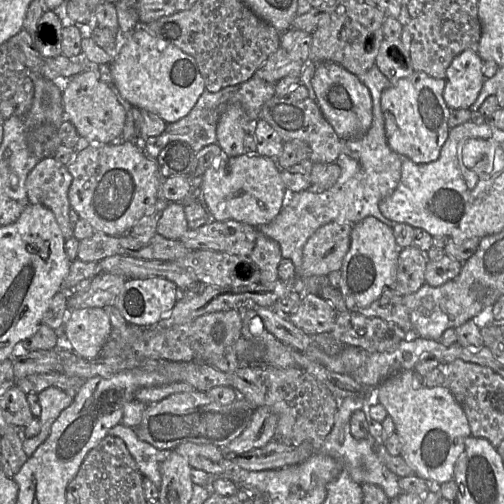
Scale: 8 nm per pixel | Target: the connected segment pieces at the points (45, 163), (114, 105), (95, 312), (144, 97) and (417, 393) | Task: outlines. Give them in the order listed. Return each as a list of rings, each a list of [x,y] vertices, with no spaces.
[[[53,157],[41,159],[26,179],[29,203],[50,209],[65,239],[73,236],[69,222],[71,205],[68,198],[71,183],[72,175],[66,165]]]
[[[93,69],[74,75],[63,92],[65,120],[70,121],[80,137],[88,144],[111,144],[117,142],[122,134],[126,112],[120,105],[109,84],[100,80]]]
[[[102,308],[69,309],[64,333],[74,353],[93,360],[100,356],[112,328],[109,316]]]
[[[144,28],[125,37],[125,45],[109,65],[120,94],[133,107],[159,116],[167,124],[185,117],[205,91],[196,60],[180,48],[148,33]]]
[[[414,369],[404,370],[369,389],[370,403],[383,405],[394,421],[402,440],[400,455],[415,475],[432,486],[453,479],[455,465],[464,452],[464,440],[471,435],[471,428],[463,408],[447,387],[428,387]]]

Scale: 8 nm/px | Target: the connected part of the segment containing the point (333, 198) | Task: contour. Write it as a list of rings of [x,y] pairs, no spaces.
[[[375,64],[363,74],[356,76],[370,91],[373,119],[364,135],[345,140],[343,150],[335,161],[341,170],[338,180],[331,188],[321,192],[309,189],[289,192],[278,216],[272,222],[257,228],[259,232],[279,243],[282,257],[291,260],[295,268],[300,268],[302,264],[303,247],[307,240],[318,228],[327,223],[355,224],[366,217],[374,217],[391,228],[396,224],[379,210],[380,201],[397,187],[402,162],[406,158],[389,147],[385,136],[381,95],[391,84]]]

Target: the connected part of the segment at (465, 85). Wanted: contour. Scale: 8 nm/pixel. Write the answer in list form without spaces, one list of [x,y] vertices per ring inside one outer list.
[[[473,50],[457,55],[446,70],[443,92],[445,103],[451,110],[470,109],[477,99],[486,78],[483,60]]]

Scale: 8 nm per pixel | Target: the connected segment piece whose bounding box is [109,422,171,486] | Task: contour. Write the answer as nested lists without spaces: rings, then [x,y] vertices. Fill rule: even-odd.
[[[122,422],[114,426],[109,434],[125,443],[143,477],[149,478],[155,485],[160,486],[162,482],[160,465],[168,458],[171,450],[155,448],[141,440],[135,429],[126,427]]]

